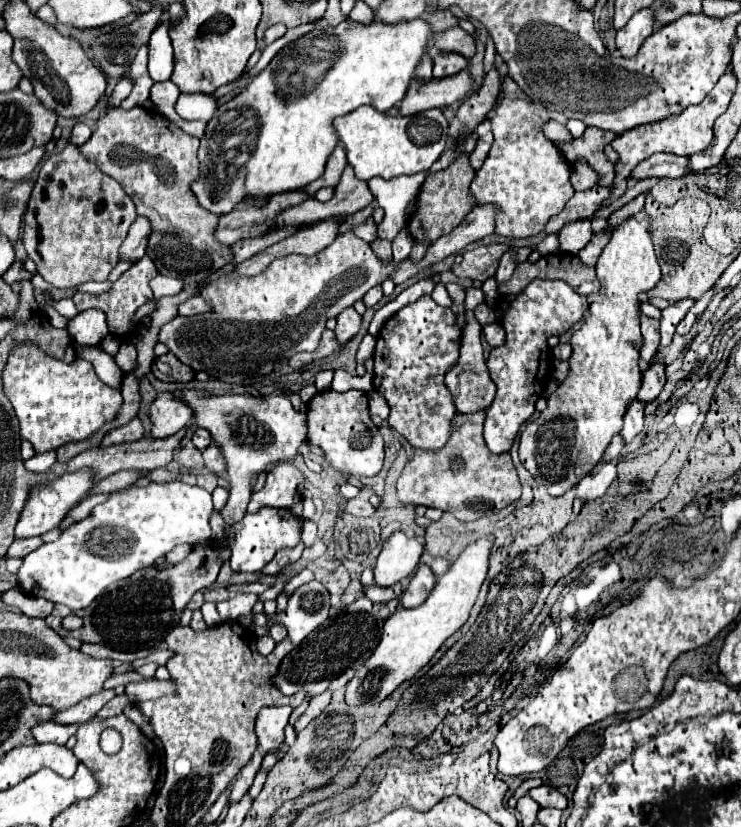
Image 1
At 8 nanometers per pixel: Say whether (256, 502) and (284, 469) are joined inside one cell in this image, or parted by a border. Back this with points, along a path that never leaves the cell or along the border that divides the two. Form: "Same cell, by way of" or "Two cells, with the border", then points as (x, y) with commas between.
Same cell, by way of (265, 497)

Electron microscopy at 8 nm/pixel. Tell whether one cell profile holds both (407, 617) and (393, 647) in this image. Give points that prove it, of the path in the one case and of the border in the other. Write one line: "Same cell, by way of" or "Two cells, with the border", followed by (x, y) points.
Same cell, by way of (404, 633)

